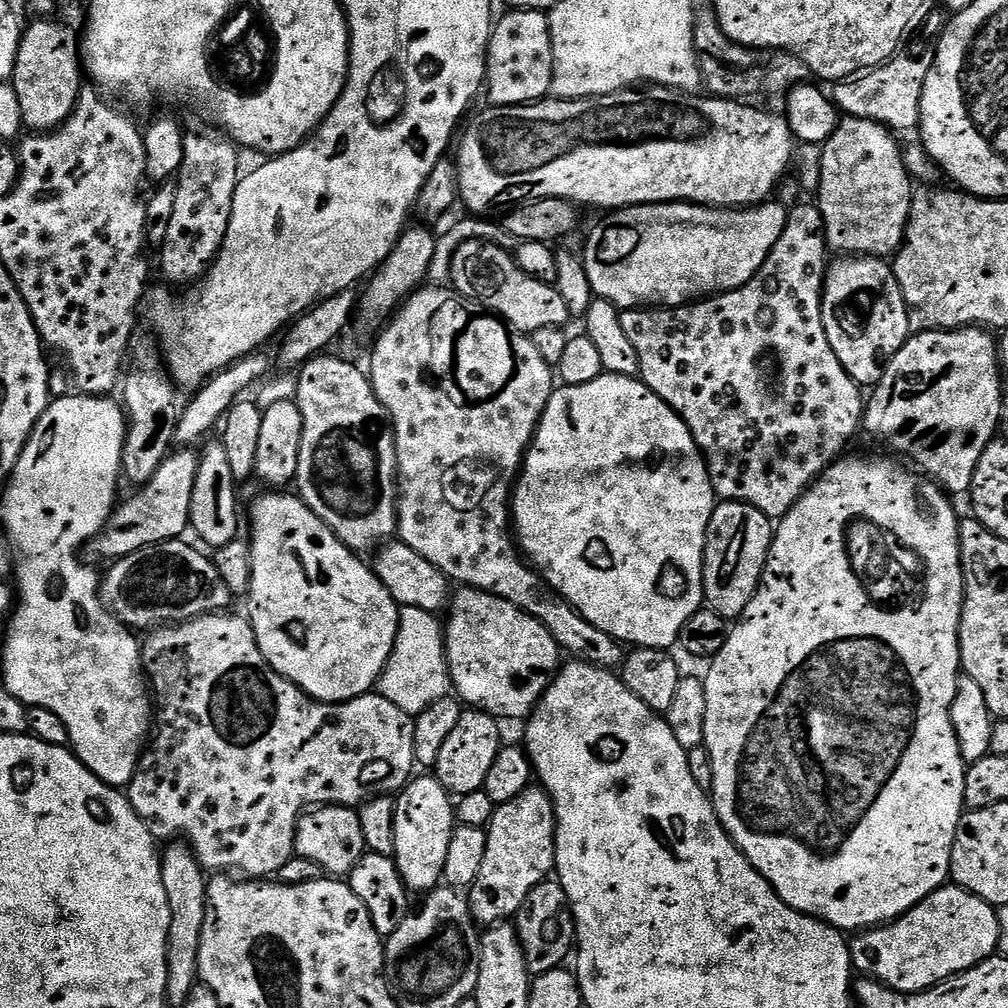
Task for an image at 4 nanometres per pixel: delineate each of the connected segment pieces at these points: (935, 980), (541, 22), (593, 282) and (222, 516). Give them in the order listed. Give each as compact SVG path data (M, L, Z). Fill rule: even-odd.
M945 886L922 898L918 906L897 920L855 933L850 947L852 967L857 973L871 974L896 992L921 992L997 955L1000 917L997 909L982 898Z
M534 8L505 11L493 23L492 37L488 40L487 103L498 108L535 104L551 93L553 74L554 54L547 15Z
M673 202L671 204L638 204L635 208L622 208L613 211L592 233L588 236L588 241L584 244L582 259L586 278L590 278L590 286L593 293L601 300L608 300L612 305L621 310L631 310L634 308L644 308L651 305L653 308L678 308L681 304L703 300L710 296L715 296L722 292L733 292L735 288L741 288L766 262L770 250L774 250L774 242L782 238L782 230L786 230L789 209L783 208L780 204L765 202L757 204L751 208L710 208L703 204L690 204L687 202Z
M209 439L199 449L200 465L198 478L194 478L194 498L190 498L190 518L188 523L191 531L201 540L201 545L209 544L215 550L226 546L226 542L237 539L240 532L240 508L236 505L236 488L238 481L234 478L234 470L230 470L230 461L226 459L226 446L223 439Z

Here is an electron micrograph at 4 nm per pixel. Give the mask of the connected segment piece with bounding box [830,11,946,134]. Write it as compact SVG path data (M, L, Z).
M940 11L941 13L930 12L919 21L919 24L921 23L920 33L916 37L913 35L907 41L906 47L897 52L891 60L879 64L877 68L867 69L855 78L831 85L832 102L844 116L857 116L863 120L873 120L883 124L885 128L896 134L908 132L911 128L913 131L919 125L922 86L926 82L926 74L930 74L930 66L934 66L936 44L940 40L940 34L946 23L943 11Z

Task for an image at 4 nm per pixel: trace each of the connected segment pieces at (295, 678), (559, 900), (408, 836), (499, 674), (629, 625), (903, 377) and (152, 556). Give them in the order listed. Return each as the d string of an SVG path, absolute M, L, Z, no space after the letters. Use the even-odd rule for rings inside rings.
M268 490L252 504L252 573L247 619L252 621L258 646L266 662L278 674L294 682L314 700L341 704L350 698L373 691L386 662L394 650L400 621L400 605L382 586L375 571L339 540L304 505L299 495L287 496L284 490Z
M555 879L543 880L530 894L526 894L526 902L515 914L514 927L520 939L520 949L524 951L524 964L532 976L541 976L550 970L561 967L565 963L564 959L571 957L576 944L576 922L572 918L572 909L568 907L566 890Z
M417 775L409 780L406 787L401 788L395 797L396 809L394 810L394 850L396 865L404 879L404 885L409 893L427 894L437 887L444 879L444 867L446 866L446 850L450 846L452 832L456 828L456 810L453 797L442 786L442 782L436 780L435 775Z
M463 586L451 593L447 616L444 653L455 695L469 709L488 712L500 722L531 716L562 664L562 649L550 630L506 598Z
M605 372L594 378L594 382L586 382L582 386L565 384L553 391L536 428L536 435L532 438L532 444L528 447L528 453L524 455L520 475L514 481L510 520L514 525L519 551L527 557L531 567L540 573L542 579L571 608L576 609L582 618L586 618L594 626L598 626L598 630L610 634L625 646L668 650L673 647L671 644L675 645L679 641L682 626L686 626L690 617L704 604L706 530L710 526L712 509L717 503L704 456L694 442L686 422L682 422L679 414L669 404L662 402L662 398L658 398L658 394L654 394L654 390L650 390L650 386L646 386L643 380Z
M973 326L909 335L902 350L898 350L898 354L894 354L892 361L884 367L882 378L871 389L872 397L867 397L862 421L863 435L868 435L876 444L888 443L897 452L897 457L905 456L900 458L913 460L908 462L927 479L939 484L945 493L953 497L963 492L965 495L971 489L982 450L997 439L996 428L1001 427L1000 415L1006 407L1006 400L1004 388L1000 385L1000 371L998 340L987 328Z
M183 539L167 540L149 548L138 550L129 556L122 556L111 565L112 568L102 576L102 595L112 612L120 621L133 630L151 630L166 624L182 624L199 616L223 612L234 600L233 592L222 582L222 574L207 555L199 552L199 547L191 548Z

